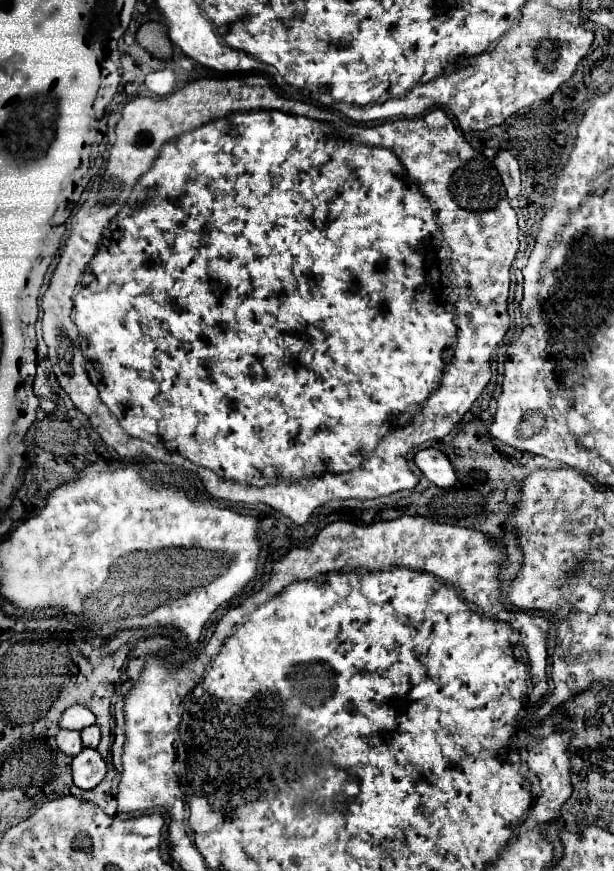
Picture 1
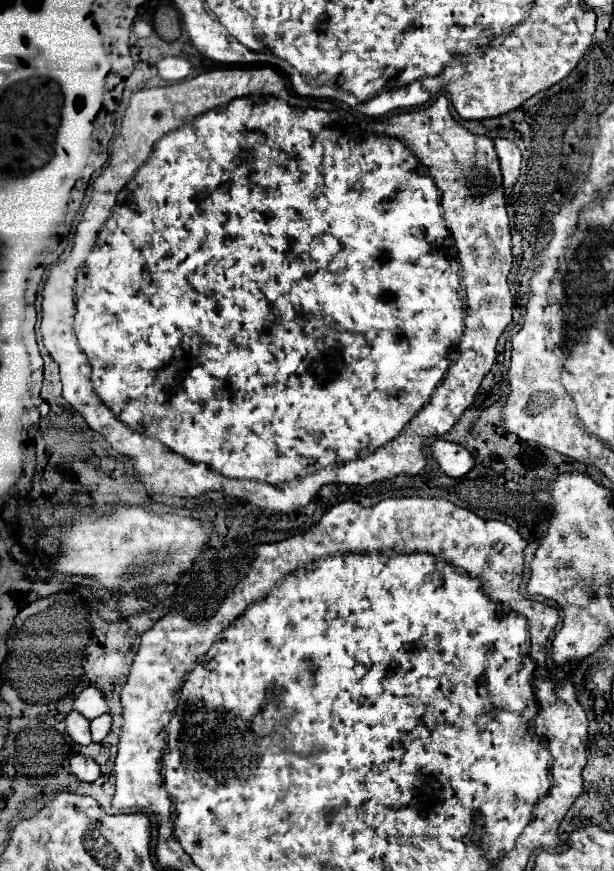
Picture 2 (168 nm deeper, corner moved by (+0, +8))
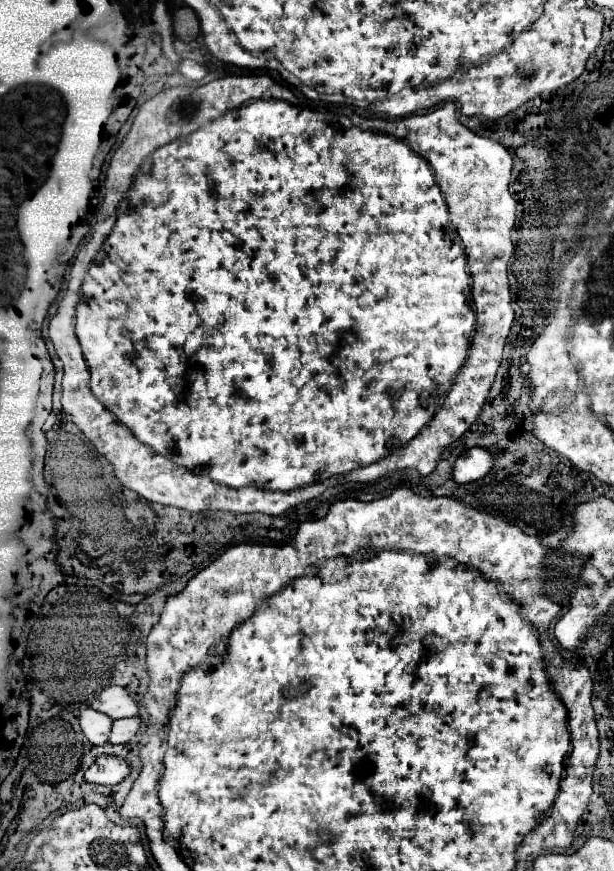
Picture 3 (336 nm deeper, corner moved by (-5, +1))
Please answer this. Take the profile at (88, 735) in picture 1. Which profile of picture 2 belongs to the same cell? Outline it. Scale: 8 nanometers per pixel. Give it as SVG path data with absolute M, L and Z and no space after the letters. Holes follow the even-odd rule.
M102 714L100 718L94 718L90 722L90 732L92 732L92 740L94 742L102 742L106 738L106 734L110 732L112 726L112 716L110 714Z

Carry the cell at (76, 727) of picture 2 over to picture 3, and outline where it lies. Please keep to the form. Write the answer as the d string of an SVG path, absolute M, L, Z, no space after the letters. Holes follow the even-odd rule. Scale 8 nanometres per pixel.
M91 707L81 711L81 729L93 745L105 745L107 743L109 733L111 733L111 725L113 725L113 719L105 713L99 713Z

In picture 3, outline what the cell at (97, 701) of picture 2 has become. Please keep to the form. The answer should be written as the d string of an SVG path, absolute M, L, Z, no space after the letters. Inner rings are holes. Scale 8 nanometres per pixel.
M123 687L103 689L103 693L91 703L91 707L109 715L111 719L123 719L123 717L139 715L139 705L137 705L135 697Z

